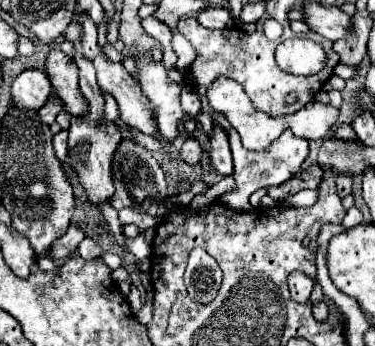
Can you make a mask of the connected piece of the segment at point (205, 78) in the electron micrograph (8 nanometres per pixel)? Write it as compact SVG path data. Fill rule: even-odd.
M181 17L177 23L179 33L191 41L191 45L197 49L197 57L191 63L189 71L187 71L187 83L191 87L195 87L197 95L201 97L201 107L205 113L213 113L209 101L207 101L207 89L209 85L219 77L227 77L237 81L239 85L243 85L247 97L251 99L251 103L255 105L255 109L261 109L263 113L269 113L273 117L283 117L289 113L299 111L305 103L309 103L315 97L315 91L319 91L325 81L333 75L333 67L337 65L337 55L331 49L331 43L323 43L325 55L327 55L327 63L325 67L317 73L317 75L309 75L309 77L295 77L289 75L285 71L281 71L281 67L275 61L275 47L277 41L269 41L263 33L263 19L257 21L257 31L255 33L247 33L239 27L225 27L225 29L207 29L203 25L197 23L197 19L193 17ZM267 53L267 55L265 55ZM289 93L297 95L295 103L285 103L285 97Z

